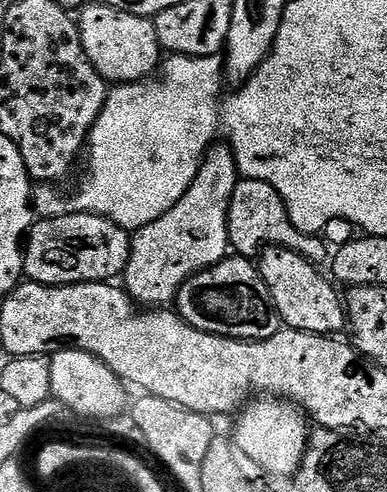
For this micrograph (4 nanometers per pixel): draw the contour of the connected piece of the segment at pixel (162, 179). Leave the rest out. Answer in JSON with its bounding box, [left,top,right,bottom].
[34,53,220,233]

